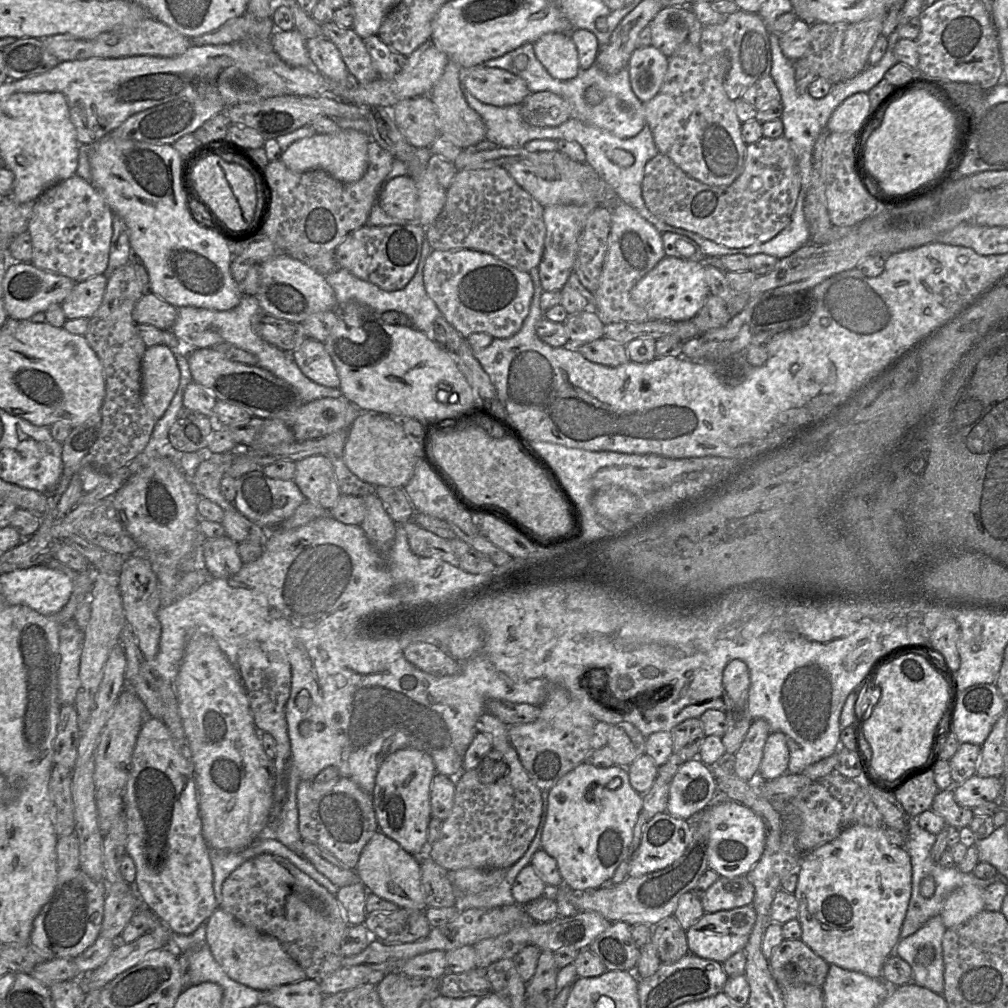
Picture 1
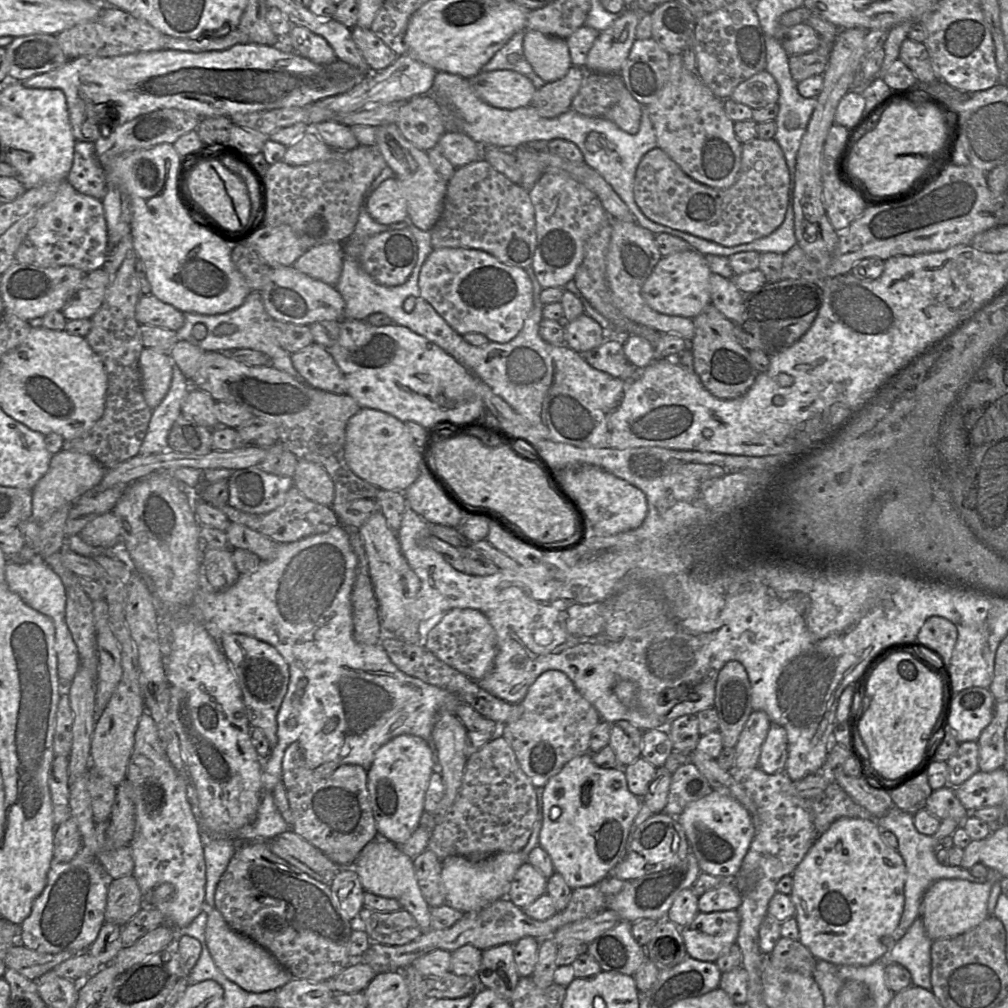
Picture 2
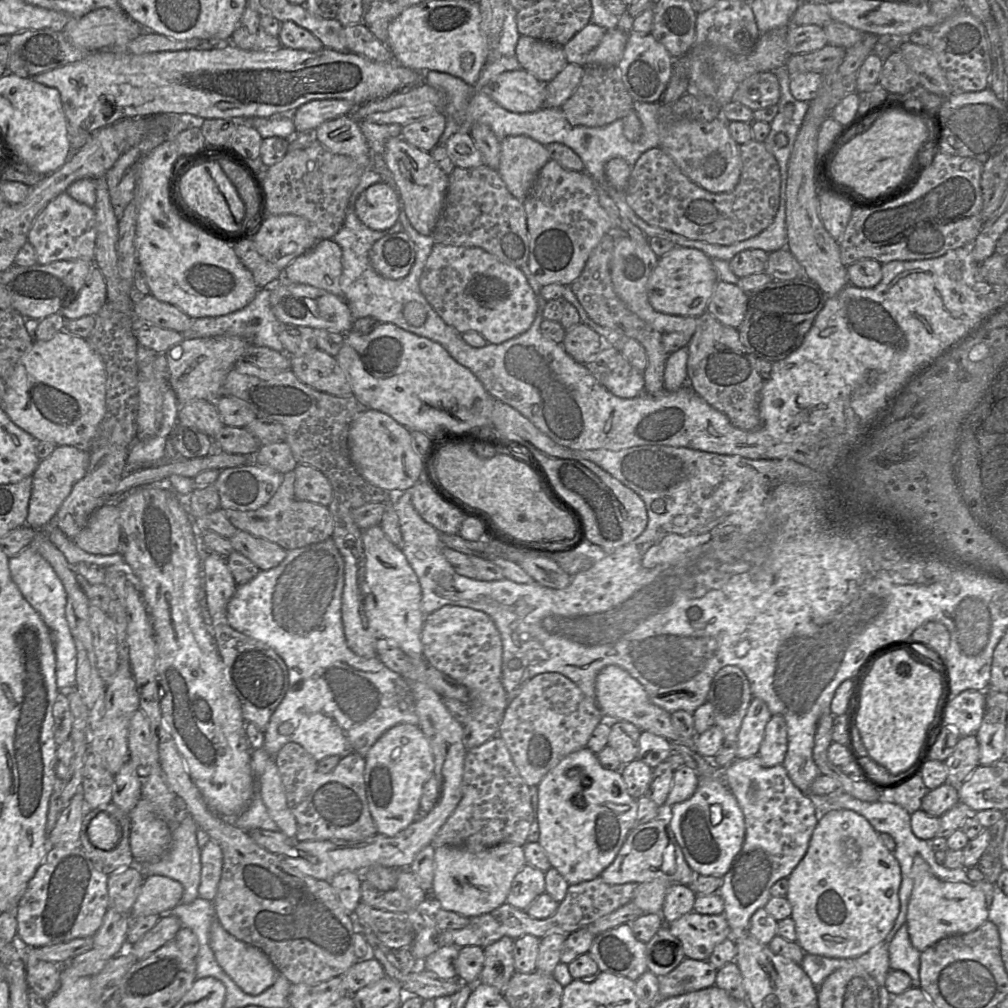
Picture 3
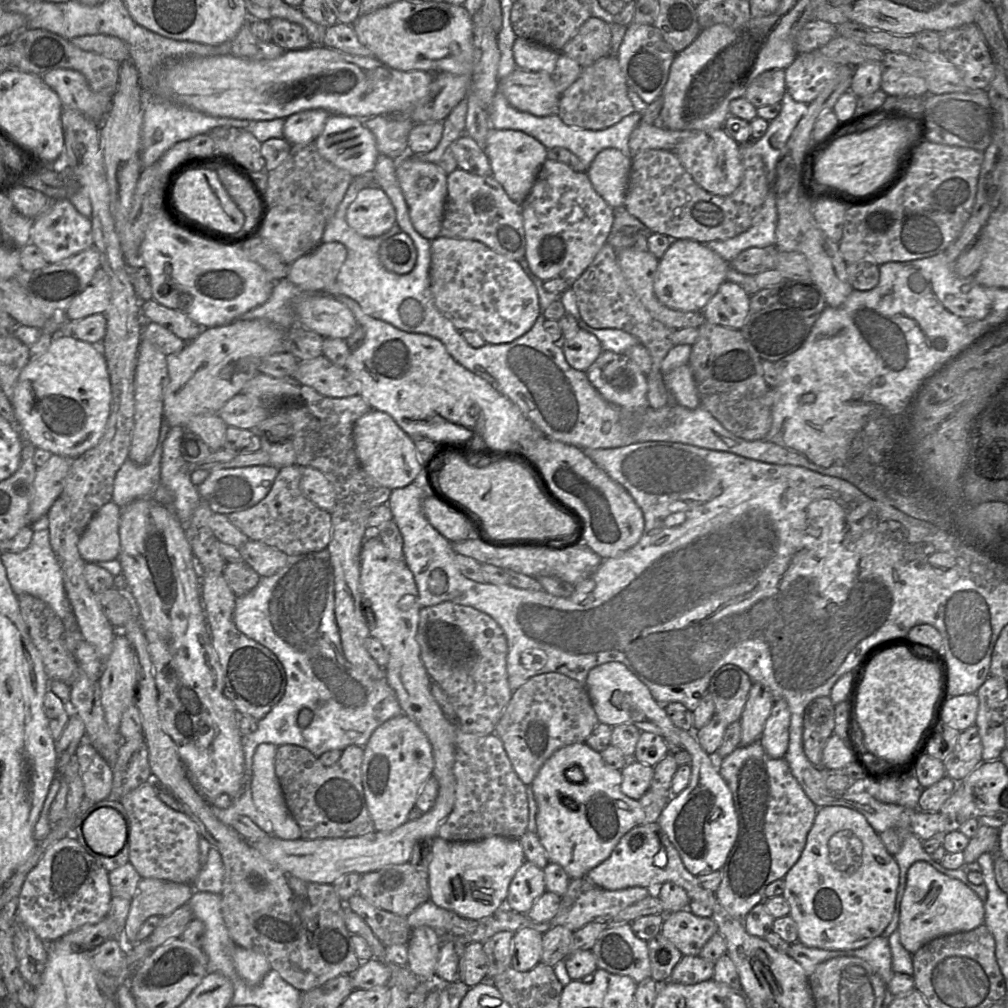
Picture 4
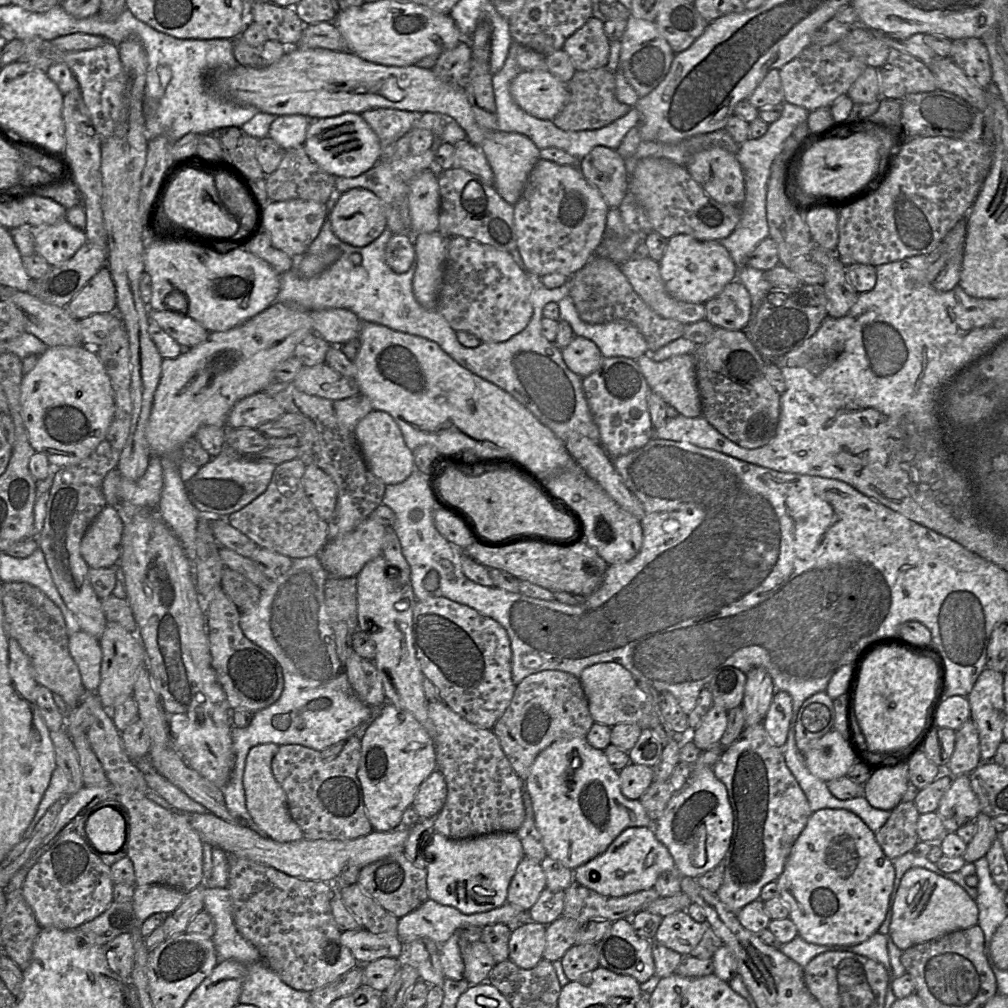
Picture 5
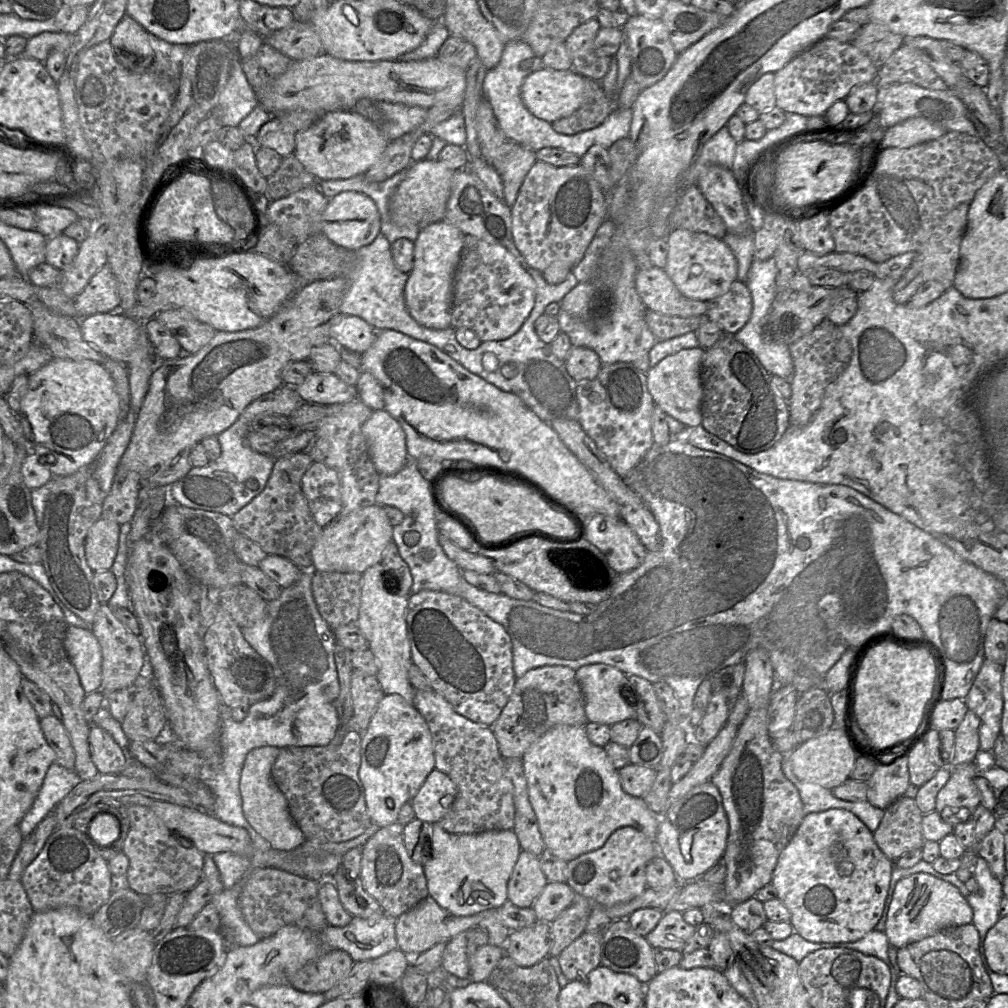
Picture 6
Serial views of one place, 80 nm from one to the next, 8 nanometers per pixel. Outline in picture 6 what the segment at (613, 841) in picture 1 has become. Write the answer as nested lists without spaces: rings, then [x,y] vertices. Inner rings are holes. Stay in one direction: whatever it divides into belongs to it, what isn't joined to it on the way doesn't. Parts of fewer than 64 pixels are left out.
[[[559,725],[552,728],[526,750],[521,760],[528,798],[545,848],[558,858],[569,862],[582,854],[597,850],[615,830],[626,826],[633,827],[656,841],[660,816],[648,807],[642,797],[630,796],[623,791],[618,770],[610,762],[604,748],[589,741],[585,727]]]

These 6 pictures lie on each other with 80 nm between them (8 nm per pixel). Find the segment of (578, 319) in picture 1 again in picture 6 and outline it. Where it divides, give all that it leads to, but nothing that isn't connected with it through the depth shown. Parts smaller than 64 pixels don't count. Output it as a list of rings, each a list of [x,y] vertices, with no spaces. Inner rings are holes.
[[[572,346],[565,367],[570,377],[579,383],[595,379],[602,368],[602,362],[595,351]]]

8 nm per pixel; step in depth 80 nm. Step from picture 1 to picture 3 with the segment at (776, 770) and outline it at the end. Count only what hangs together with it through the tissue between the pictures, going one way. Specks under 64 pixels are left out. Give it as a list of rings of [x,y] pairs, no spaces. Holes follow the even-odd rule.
[[[772,715],[766,725],[758,756],[766,767],[782,765],[787,753],[786,722],[781,715]]]

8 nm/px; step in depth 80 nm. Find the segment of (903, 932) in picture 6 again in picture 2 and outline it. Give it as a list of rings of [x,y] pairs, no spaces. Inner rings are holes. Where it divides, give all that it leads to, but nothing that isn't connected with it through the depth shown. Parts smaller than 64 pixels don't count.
[[[989,871],[989,882],[973,883],[962,879],[941,879],[935,881],[922,899],[919,917],[932,941],[952,938],[974,928],[989,916],[988,899],[991,888],[1002,876],[997,871]]]

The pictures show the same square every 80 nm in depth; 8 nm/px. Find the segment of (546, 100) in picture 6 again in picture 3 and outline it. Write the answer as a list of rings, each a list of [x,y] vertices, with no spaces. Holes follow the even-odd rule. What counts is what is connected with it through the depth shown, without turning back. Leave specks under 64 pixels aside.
[[[522,68],[495,76],[481,90],[508,111],[529,113],[545,106],[546,84]]]

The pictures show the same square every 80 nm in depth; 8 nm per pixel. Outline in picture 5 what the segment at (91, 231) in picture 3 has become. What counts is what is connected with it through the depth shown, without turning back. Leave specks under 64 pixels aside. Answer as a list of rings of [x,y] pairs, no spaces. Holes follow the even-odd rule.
[[[66,219],[52,225],[40,225],[33,229],[35,253],[42,256],[50,266],[57,266],[70,259],[87,242],[85,232],[71,225]]]

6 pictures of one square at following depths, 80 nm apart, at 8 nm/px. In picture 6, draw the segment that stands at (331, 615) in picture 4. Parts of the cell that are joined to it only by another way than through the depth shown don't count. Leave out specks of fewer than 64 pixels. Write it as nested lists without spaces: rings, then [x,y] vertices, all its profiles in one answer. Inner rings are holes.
[[[313,569],[301,570],[299,579],[293,585],[287,588],[283,588],[281,590],[280,596],[277,599],[267,602],[267,610],[263,619],[261,619],[260,621],[258,621],[256,624],[254,624],[251,627],[245,627],[241,629],[243,637],[248,642],[248,644],[259,655],[261,655],[271,664],[273,668],[274,676],[275,676],[275,681],[276,681],[275,691],[269,698],[252,704],[244,720],[238,722],[238,721],[235,721],[231,717],[227,719],[222,719],[220,733],[219,733],[219,744],[220,744],[220,749],[221,749],[221,757],[219,758],[219,762],[218,764],[204,764],[203,763],[203,766],[201,768],[201,773],[200,773],[201,781],[212,790],[216,799],[215,805],[212,811],[206,811],[206,812],[211,812],[215,817],[217,817],[219,820],[221,820],[224,823],[244,828],[249,833],[253,845],[259,850],[268,850],[271,848],[271,846],[268,843],[268,841],[266,841],[266,839],[264,839],[250,825],[250,823],[247,821],[243,813],[242,797],[241,797],[241,792],[240,792],[240,779],[241,779],[243,765],[244,765],[244,762],[248,753],[255,748],[263,747],[263,746],[275,746],[278,748],[295,747],[295,746],[326,746],[330,744],[330,742],[332,741],[332,739],[334,738],[336,734],[337,729],[340,726],[337,710],[334,706],[334,701],[338,698],[340,694],[340,683],[338,679],[338,673],[337,673],[335,658],[334,658],[334,649],[336,646],[335,636],[331,628],[326,623],[326,621],[321,617],[317,609],[317,606],[315,604],[313,595],[312,595],[312,589],[311,589],[313,573],[314,573]]]

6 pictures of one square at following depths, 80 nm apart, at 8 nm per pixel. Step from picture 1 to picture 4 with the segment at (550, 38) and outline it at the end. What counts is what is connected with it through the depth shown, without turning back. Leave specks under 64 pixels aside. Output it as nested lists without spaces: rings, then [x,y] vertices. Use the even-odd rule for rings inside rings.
[[[521,37],[516,38],[512,52],[517,68],[549,75],[554,71],[561,53]]]

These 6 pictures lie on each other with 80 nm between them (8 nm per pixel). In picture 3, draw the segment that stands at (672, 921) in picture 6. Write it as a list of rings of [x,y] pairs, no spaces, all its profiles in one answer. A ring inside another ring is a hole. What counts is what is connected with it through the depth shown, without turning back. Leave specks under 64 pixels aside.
[[[690,912],[665,925],[681,941],[686,958],[694,960],[708,961],[715,947],[731,937],[731,929],[723,914]]]

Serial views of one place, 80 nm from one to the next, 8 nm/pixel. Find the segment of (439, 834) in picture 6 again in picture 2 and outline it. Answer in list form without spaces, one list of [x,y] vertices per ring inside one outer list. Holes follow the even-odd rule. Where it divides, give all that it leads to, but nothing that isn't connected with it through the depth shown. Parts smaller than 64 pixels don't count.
[[[521,851],[501,852],[481,861],[472,861],[462,856],[449,856],[443,859],[441,879],[445,888],[446,905],[462,913],[468,913],[506,898],[516,872],[527,862],[526,860]]]

